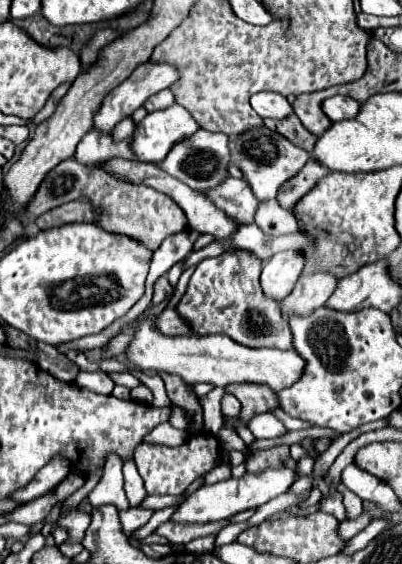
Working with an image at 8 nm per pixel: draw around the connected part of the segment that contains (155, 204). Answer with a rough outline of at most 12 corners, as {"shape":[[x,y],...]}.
{"shape":[[73,157],[47,173],[25,207],[37,219],[89,197],[97,225],[155,251],[187,227],[167,195]]}

